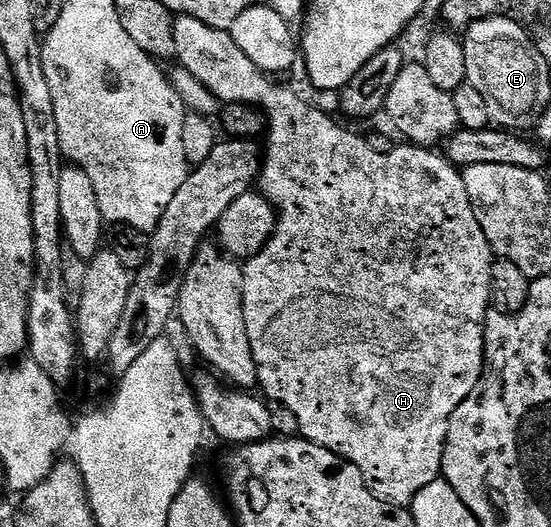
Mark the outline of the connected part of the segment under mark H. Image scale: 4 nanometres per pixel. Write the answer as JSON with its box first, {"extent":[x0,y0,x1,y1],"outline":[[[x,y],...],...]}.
{"extent":[174,16,494,507],"outline":[[[180,16],[174,24],[174,44],[179,65],[189,70],[221,103],[245,102],[257,107],[266,119],[268,147],[265,145],[262,150],[258,190],[270,205],[276,207],[276,230],[268,243],[242,266],[246,336],[250,336],[250,348],[254,352],[259,389],[264,389],[263,393],[273,403],[281,402],[296,417],[300,425],[299,433],[308,441],[357,466],[368,482],[370,492],[374,492],[378,500],[395,506],[411,507],[414,496],[418,496],[426,484],[441,477],[450,416],[454,416],[458,404],[462,404],[462,400],[474,392],[484,375],[484,321],[492,306],[491,270],[494,255],[486,240],[486,232],[482,232],[482,224],[478,224],[478,216],[474,216],[463,173],[443,153],[432,148],[400,144],[404,146],[394,147],[389,154],[375,150],[366,139],[339,126],[331,113],[324,113],[305,100],[298,100],[287,85],[279,86],[276,83],[279,81],[259,70],[254,60],[250,60],[250,56],[238,48],[229,31],[210,28],[197,18]]]}

